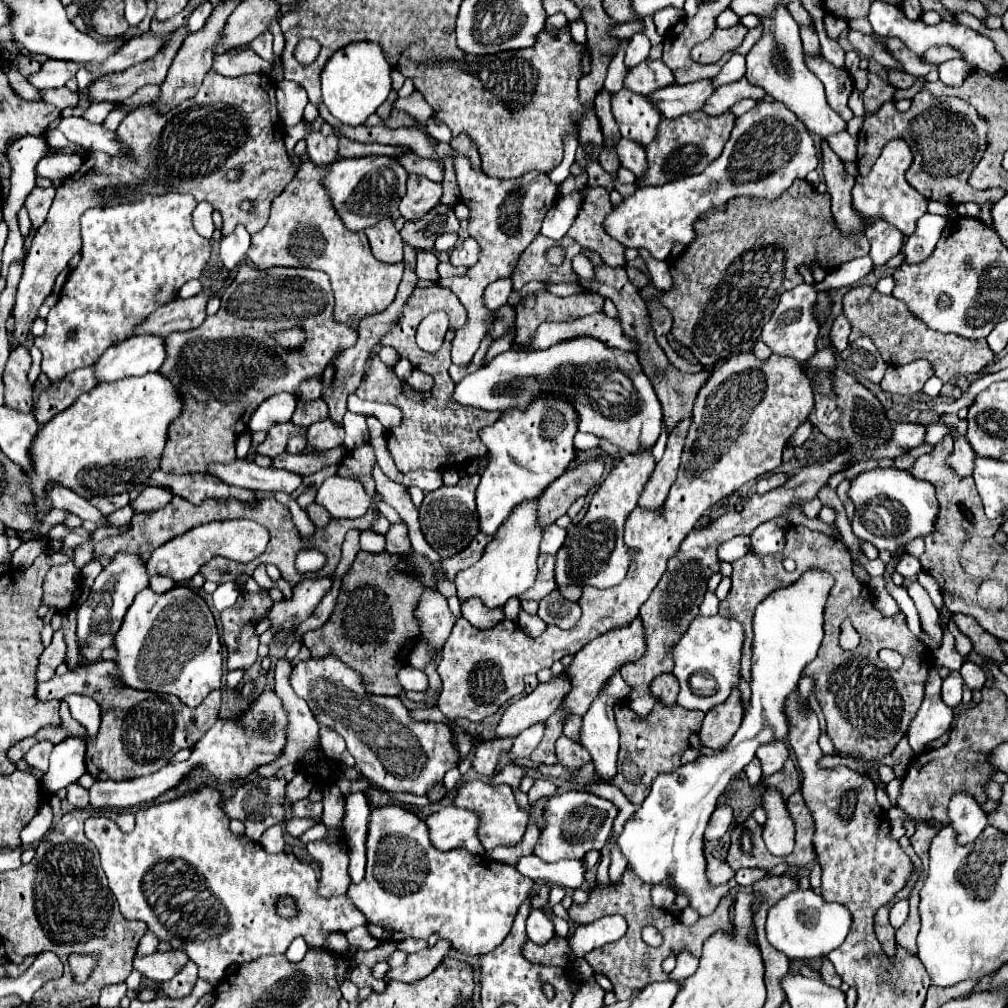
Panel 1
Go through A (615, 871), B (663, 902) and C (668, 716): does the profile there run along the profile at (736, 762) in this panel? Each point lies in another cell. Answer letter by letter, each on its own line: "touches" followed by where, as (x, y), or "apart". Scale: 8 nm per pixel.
A: touches (621, 855)
B: touches (666, 883)
C: touches (654, 779)

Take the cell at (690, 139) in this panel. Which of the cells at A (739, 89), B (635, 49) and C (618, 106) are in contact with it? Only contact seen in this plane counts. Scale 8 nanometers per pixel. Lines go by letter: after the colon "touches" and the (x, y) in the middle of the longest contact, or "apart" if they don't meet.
A: touches (715, 114)
B: apart
C: touches (656, 134)

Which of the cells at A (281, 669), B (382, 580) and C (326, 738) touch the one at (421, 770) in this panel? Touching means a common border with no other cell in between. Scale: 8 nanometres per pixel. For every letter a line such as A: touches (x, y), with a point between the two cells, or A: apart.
A: touches (302, 699)
B: touches (354, 671)
C: touches (336, 733)

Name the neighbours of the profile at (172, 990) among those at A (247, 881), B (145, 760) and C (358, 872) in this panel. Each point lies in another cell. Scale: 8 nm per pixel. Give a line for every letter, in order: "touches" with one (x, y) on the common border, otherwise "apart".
A: touches (197, 967)
B: apart
C: apart

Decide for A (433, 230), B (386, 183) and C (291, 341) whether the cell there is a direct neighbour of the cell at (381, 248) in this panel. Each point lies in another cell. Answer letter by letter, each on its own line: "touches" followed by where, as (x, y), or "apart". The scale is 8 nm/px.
A: touches (401, 237)
B: touches (376, 224)
C: apart

